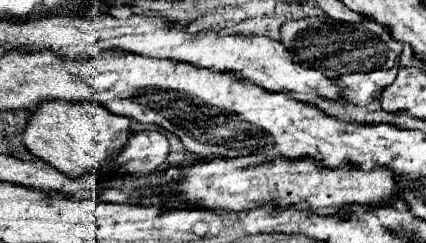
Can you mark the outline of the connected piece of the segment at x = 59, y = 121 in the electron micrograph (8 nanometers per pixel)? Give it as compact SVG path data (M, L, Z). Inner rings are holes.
M46 101L40 103L30 115L22 141L34 157L44 159L64 175L80 177L96 169L96 165L106 165L114 155L118 155L128 139L128 123L130 119L114 115L94 101Z

